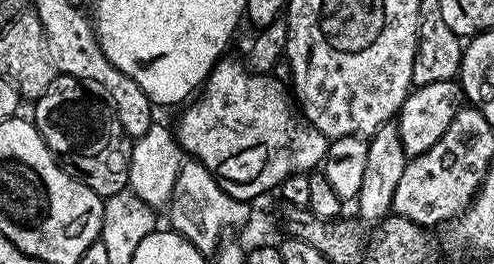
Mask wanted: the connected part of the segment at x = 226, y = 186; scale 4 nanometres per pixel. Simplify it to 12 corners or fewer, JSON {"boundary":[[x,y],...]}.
{"boundary":[[217,60],[175,126],[182,152],[254,201],[330,140],[286,84]]}

